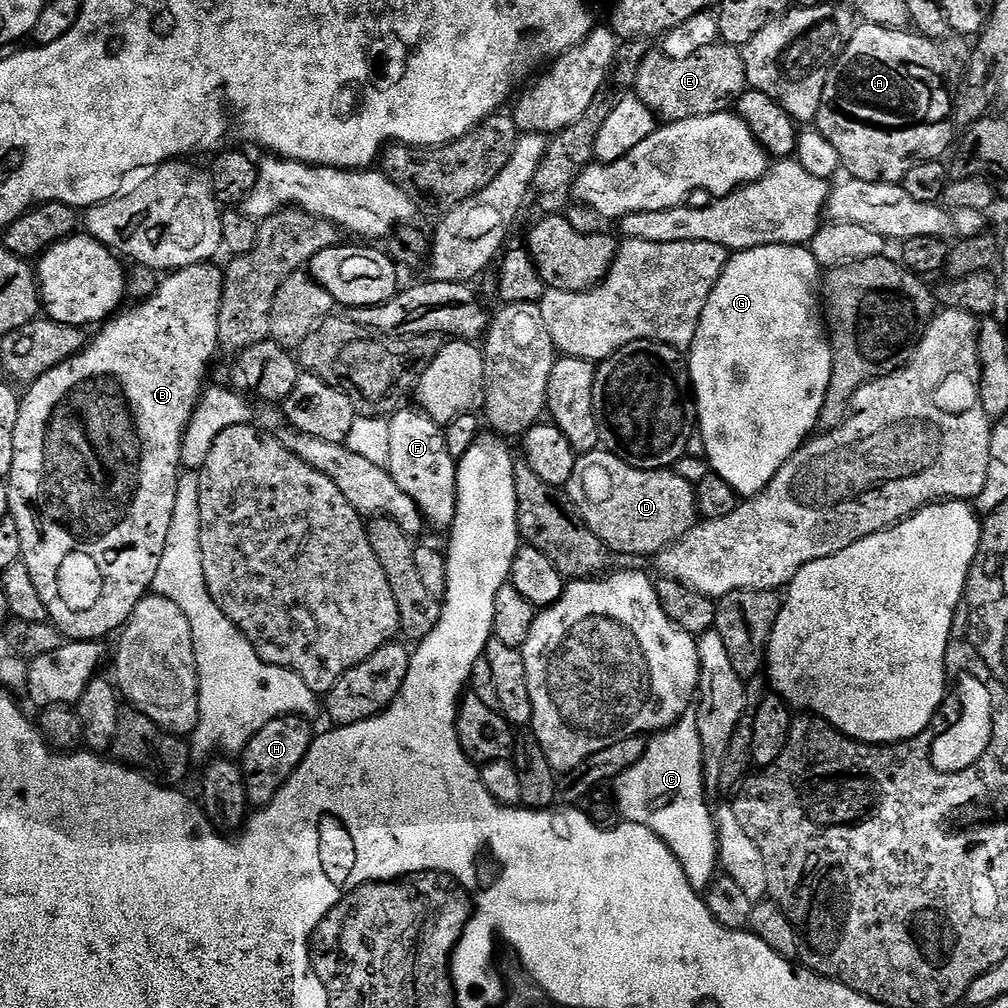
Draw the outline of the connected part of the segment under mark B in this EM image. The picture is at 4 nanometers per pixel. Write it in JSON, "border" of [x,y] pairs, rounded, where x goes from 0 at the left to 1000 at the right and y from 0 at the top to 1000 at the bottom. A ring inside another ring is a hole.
{"border":[[[209,261],[193,262],[164,273],[156,282],[155,290],[150,295],[142,300],[132,301],[129,304],[132,306],[124,305],[118,313],[108,316],[96,328],[100,329],[92,337],[90,334],[76,353],[70,353],[65,359],[54,363],[54,367],[42,371],[34,380],[27,382],[25,389],[28,390],[20,397],[12,466],[6,473],[8,507],[20,531],[22,556],[28,561],[30,569],[44,566],[49,570],[44,574],[45,586],[52,590],[57,601],[57,608],[51,610],[50,615],[68,636],[99,637],[104,634],[102,631],[107,631],[110,627],[118,628],[131,612],[131,606],[135,604],[137,597],[148,590],[153,577],[157,558],[165,543],[165,530],[169,528],[169,514],[173,510],[175,483],[181,467],[180,448],[183,431],[187,420],[190,417],[190,409],[195,403],[195,398],[200,392],[200,386],[203,384],[202,372],[206,369],[206,360],[213,355],[218,345],[216,312],[222,276],[219,267],[210,265],[214,264]]]}

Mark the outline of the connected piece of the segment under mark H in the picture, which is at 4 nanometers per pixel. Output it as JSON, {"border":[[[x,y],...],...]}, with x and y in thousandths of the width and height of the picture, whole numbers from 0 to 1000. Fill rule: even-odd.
{"border":[[[277,710],[269,714],[242,741],[240,761],[246,780],[246,792],[251,799],[261,800],[268,797],[276,783],[289,772],[290,767],[304,752],[306,741],[310,739],[312,725],[307,715],[300,710]],[[242,753],[242,754],[241,754]]]}

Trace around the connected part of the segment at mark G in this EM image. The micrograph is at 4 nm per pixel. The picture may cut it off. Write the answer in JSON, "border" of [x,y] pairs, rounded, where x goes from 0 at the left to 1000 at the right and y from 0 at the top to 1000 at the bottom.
{"border":[[[765,242],[755,246],[741,246],[738,250],[729,251],[723,257],[717,272],[714,273],[713,280],[708,284],[708,288],[702,293],[702,299],[698,302],[687,336],[687,344],[681,349],[683,369],[687,372],[687,385],[690,388],[690,413],[694,416],[694,437],[698,439],[698,448],[702,451],[703,462],[706,463],[703,465],[720,477],[730,488],[731,493],[745,494],[757,488],[760,481],[768,474],[768,470],[772,470],[776,461],[807,432],[806,424],[809,423],[810,416],[817,405],[817,396],[821,393],[821,384],[825,381],[827,366],[825,342],[819,332],[814,311],[812,309],[812,279],[814,274],[815,267],[801,245],[788,242]]]}

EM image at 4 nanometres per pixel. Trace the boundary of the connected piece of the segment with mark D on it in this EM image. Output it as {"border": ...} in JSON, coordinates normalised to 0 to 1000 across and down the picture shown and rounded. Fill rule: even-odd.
{"border":[[[605,446],[581,448],[571,453],[567,472],[563,475],[562,488],[567,491],[571,504],[575,507],[574,515],[594,534],[600,545],[616,548],[619,552],[650,553],[667,537],[680,532],[691,519],[689,489],[688,481],[682,480],[667,466],[648,466],[630,464],[619,456],[614,456]]]}

